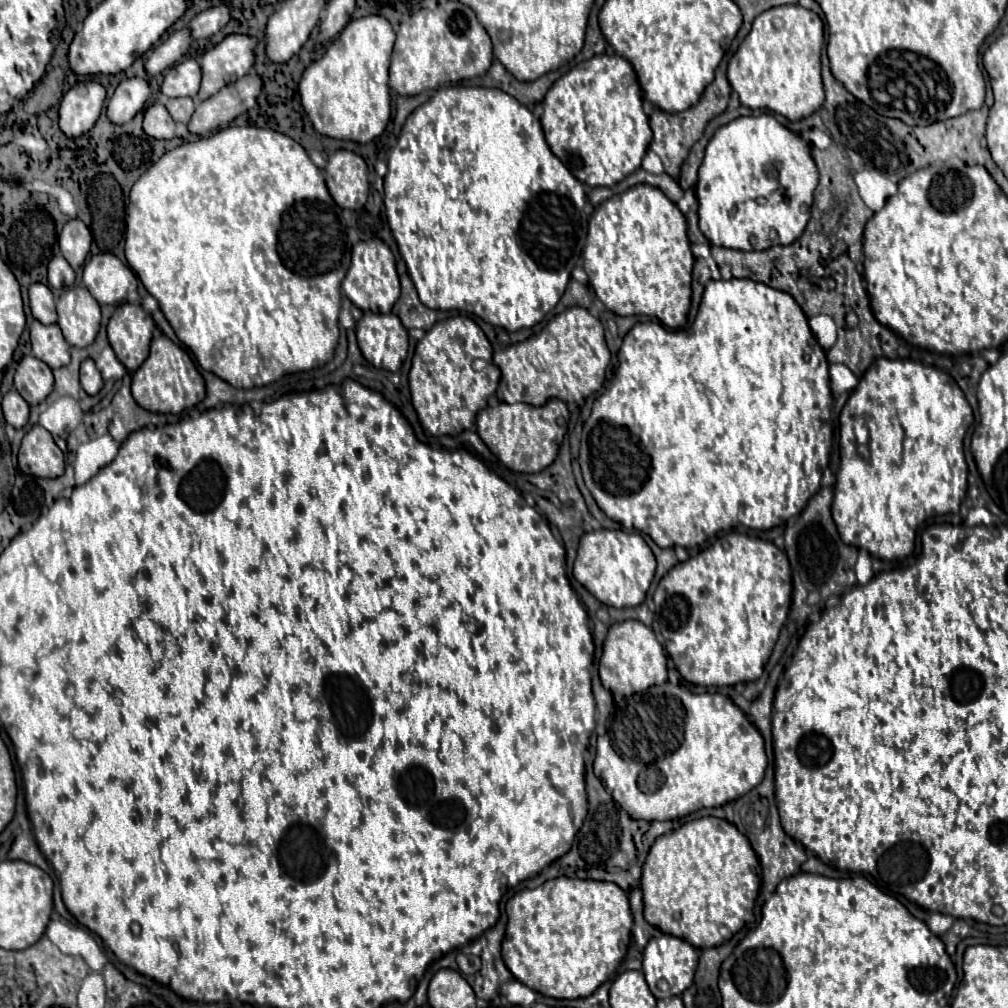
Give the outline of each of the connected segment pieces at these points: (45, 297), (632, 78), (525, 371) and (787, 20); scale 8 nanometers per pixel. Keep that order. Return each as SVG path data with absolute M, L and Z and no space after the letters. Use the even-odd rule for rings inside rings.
M36 282L28 290L30 294L30 310L32 316L42 324L56 324L56 310L54 310L54 296L48 286Z
M600 54L590 60L580 62L568 74L558 78L548 90L542 102L544 114L540 118L542 130L550 150L560 158L560 162L570 170L574 178L588 186L614 186L630 172L640 168L640 162L652 142L652 130L648 126L648 116L642 110L642 94L636 74L628 60L622 56Z
M574 306L554 316L548 326L528 340L508 346L492 356L502 372L498 386L498 398L506 404L526 402L532 406L542 406L552 398L562 402L576 402L592 396L600 390L604 382L604 372L610 362L610 352L606 348L604 328L586 308Z
M792 4L762 12L754 20L752 32L728 62L728 82L738 94L740 104L752 110L772 110L792 122L818 112L824 104L820 76L822 44L824 24L812 10ZM776 18L782 20L782 30L774 26Z

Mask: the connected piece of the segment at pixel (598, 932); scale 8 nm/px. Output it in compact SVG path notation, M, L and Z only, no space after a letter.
M556 878L534 890L520 890L506 902L506 934L502 942L502 958L518 982L550 998L584 998L600 984L610 980L626 956L632 930L632 914L628 896L612 882Z

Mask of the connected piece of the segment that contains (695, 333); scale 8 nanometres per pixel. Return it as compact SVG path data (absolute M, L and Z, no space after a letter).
M710 280L704 288L702 304L694 324L686 330L668 330L658 322L636 324L624 338L619 352L619 366L610 385L594 402L592 414L584 424L584 440L580 444L580 466L586 488L594 496L600 510L626 530L648 534L660 548L684 546L694 548L704 544L720 530L746 526L752 530L770 530L784 524L788 518L802 512L808 500L818 492L822 470L828 466L832 448L830 428L830 376L828 360L822 346L816 342L808 320L796 300L776 288L754 280Z

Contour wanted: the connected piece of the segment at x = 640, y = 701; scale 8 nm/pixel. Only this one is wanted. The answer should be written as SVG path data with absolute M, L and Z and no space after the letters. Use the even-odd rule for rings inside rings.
M664 682L662 686L652 686L646 692L634 694L630 698L616 698L616 706L614 712L608 718L606 724L606 734L598 738L596 746L596 760L594 760L594 774L602 780L602 784L612 792L614 800L632 816L632 818L642 818L648 822L654 820L674 820L674 818L682 818L688 816L700 808L716 808L716 806L724 806L736 798L740 798L742 794L750 792L754 786L758 786L764 778L764 770L766 770L766 754L764 754L764 738L762 734L756 730L756 726L752 722L748 722L748 718L744 716L744 712L728 698L722 694L692 694L690 690L686 690L684 686L672 686L670 682Z

